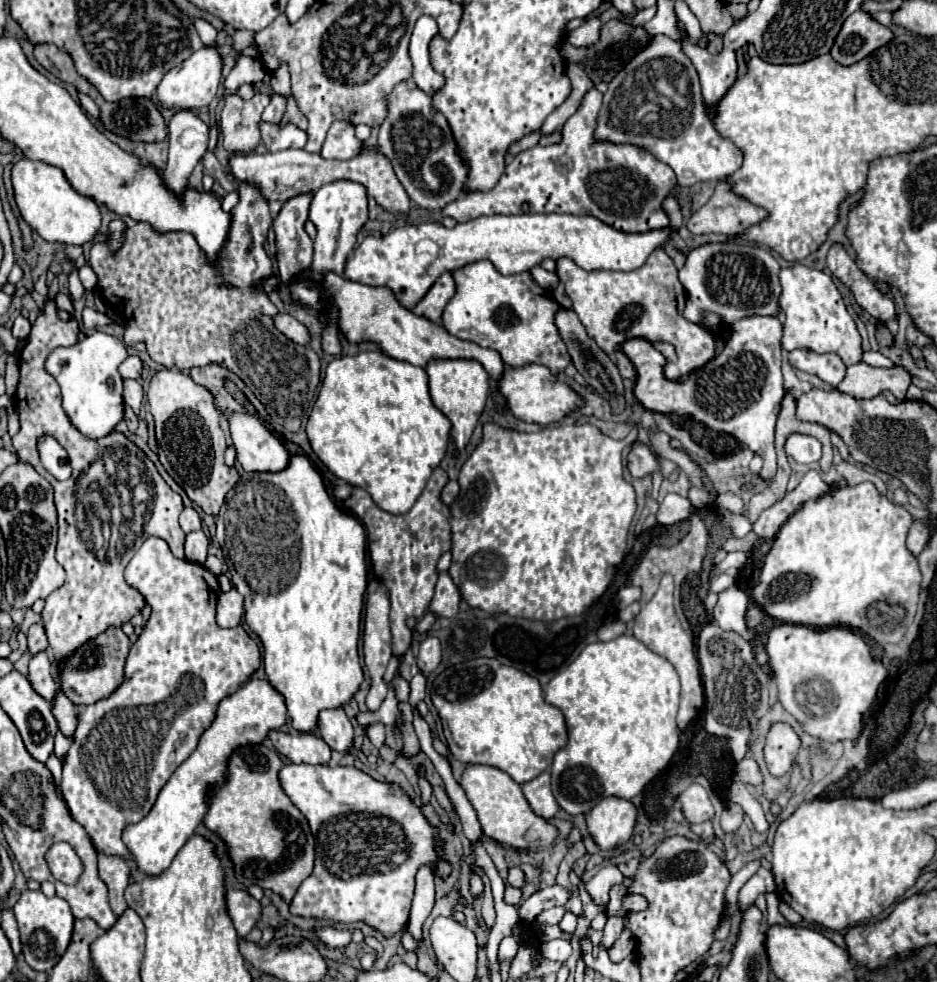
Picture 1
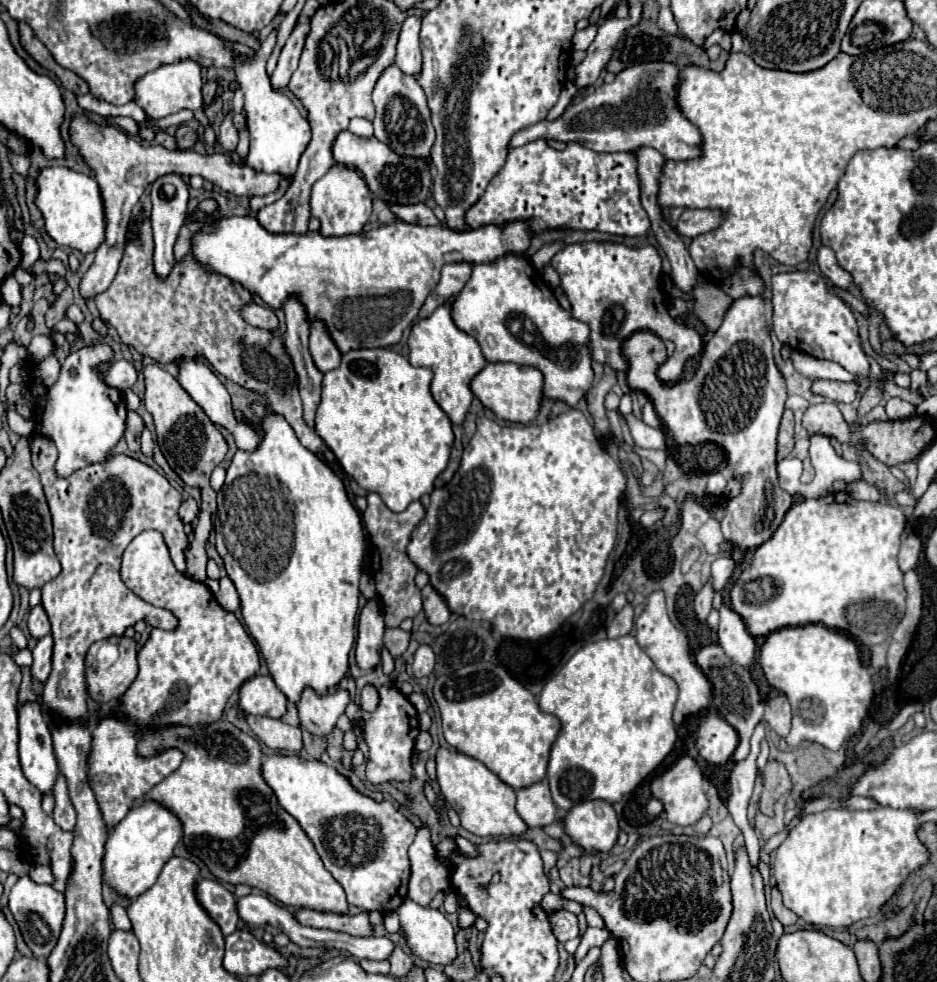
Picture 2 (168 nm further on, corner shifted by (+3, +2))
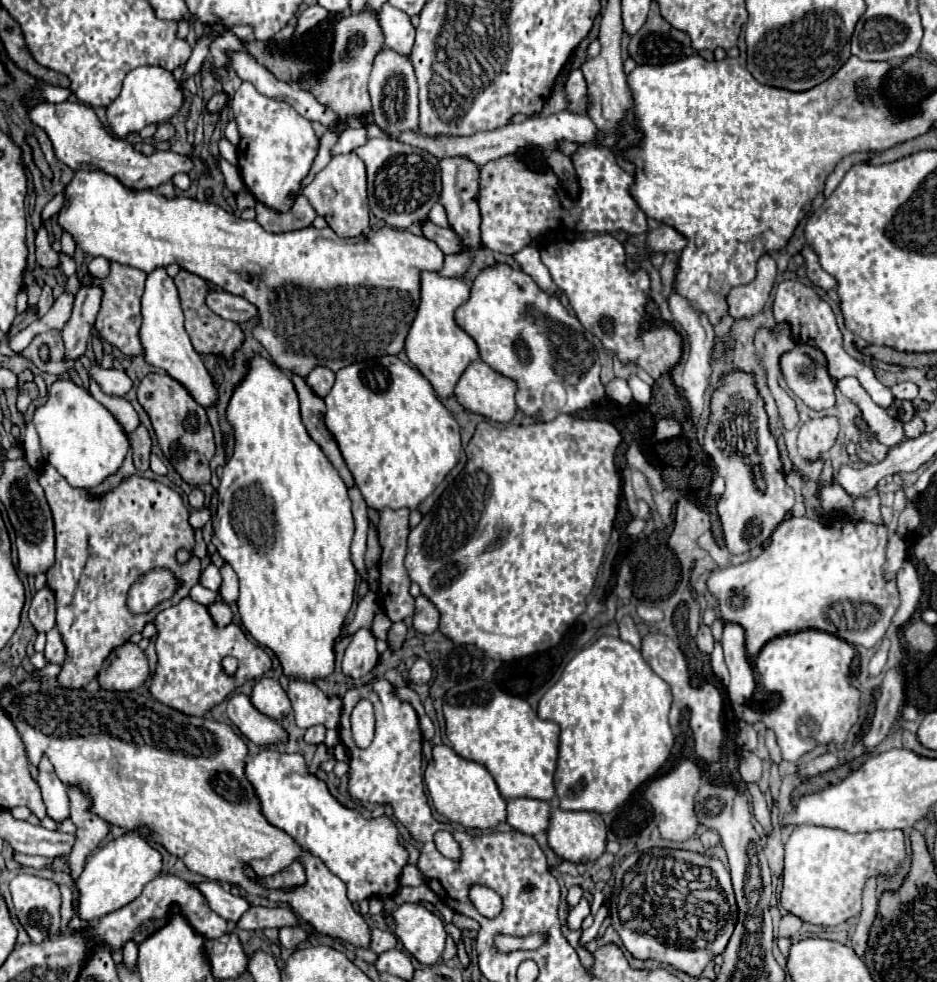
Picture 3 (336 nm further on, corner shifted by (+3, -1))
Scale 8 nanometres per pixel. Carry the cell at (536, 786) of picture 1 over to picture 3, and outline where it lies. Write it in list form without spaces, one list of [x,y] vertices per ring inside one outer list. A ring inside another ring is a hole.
[[[509,799],[507,801],[507,823],[525,835],[537,835],[549,825],[551,803],[537,799]]]

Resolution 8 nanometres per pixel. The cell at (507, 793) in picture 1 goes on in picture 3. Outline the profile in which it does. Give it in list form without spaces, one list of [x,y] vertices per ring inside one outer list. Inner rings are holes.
[[[447,745],[433,747],[431,761],[425,767],[425,785],[429,789],[435,809],[449,821],[471,829],[493,829],[495,825],[505,821],[507,803],[501,797],[491,773],[483,765],[459,757]]]

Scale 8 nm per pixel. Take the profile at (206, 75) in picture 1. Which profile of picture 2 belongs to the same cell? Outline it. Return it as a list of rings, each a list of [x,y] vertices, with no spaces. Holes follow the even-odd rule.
[[[193,60],[161,66],[155,72],[149,72],[141,80],[137,80],[135,90],[137,90],[135,102],[151,118],[163,118],[163,116],[175,114],[175,112],[179,112],[183,108],[189,108],[189,110],[197,112],[203,106],[203,76],[201,76],[201,66],[195,64]]]

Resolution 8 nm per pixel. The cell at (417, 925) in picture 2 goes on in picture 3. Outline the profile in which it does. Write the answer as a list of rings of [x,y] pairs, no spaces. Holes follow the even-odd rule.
[[[403,903],[389,911],[389,917],[395,921],[399,941],[419,963],[433,965],[439,961],[445,949],[447,933],[437,915],[419,903]]]

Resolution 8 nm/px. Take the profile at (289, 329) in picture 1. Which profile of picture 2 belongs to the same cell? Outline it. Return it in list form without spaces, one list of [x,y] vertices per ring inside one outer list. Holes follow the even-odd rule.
[[[249,304],[249,306],[245,306],[241,310],[241,314],[251,326],[265,328],[269,332],[279,330],[279,320],[277,320],[277,316],[275,316],[275,312],[271,308],[265,308],[265,306],[259,306],[259,304]]]

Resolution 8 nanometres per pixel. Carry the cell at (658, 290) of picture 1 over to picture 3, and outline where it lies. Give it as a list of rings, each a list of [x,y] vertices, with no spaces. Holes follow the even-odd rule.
[[[595,235],[573,241],[557,241],[541,247],[541,261],[549,269],[555,285],[567,295],[577,319],[585,329],[601,339],[603,347],[615,351],[621,361],[641,365],[653,379],[669,373],[681,359],[681,337],[669,325],[659,325],[641,333],[639,321],[645,315],[649,297],[649,277],[643,269],[629,273],[621,241],[613,235]]]

